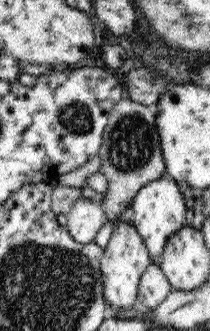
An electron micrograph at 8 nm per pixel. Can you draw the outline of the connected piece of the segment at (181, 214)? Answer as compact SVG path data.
M164 177L153 180L152 183L146 184L136 193L131 202L130 217L132 225L142 237L152 263L158 264L161 254L165 251L168 239L186 225L187 208L184 195L178 189L179 185L174 179L166 180Z

